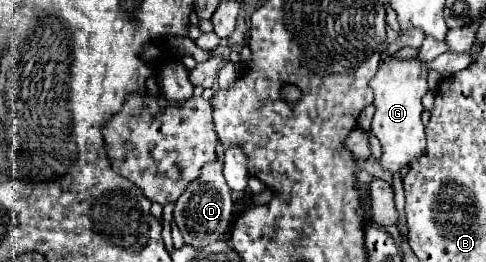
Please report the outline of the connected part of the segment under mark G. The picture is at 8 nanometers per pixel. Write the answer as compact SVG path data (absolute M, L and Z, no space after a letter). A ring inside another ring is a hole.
M386 55L378 67L378 73L374 75L374 79L370 79L376 105L376 113L372 119L372 133L382 143L384 153L380 157L380 163L390 173L400 171L404 165L416 159L426 147L424 125L420 121L422 113L420 99L428 91L426 79L430 69L432 65L420 59L396 59L394 55Z

